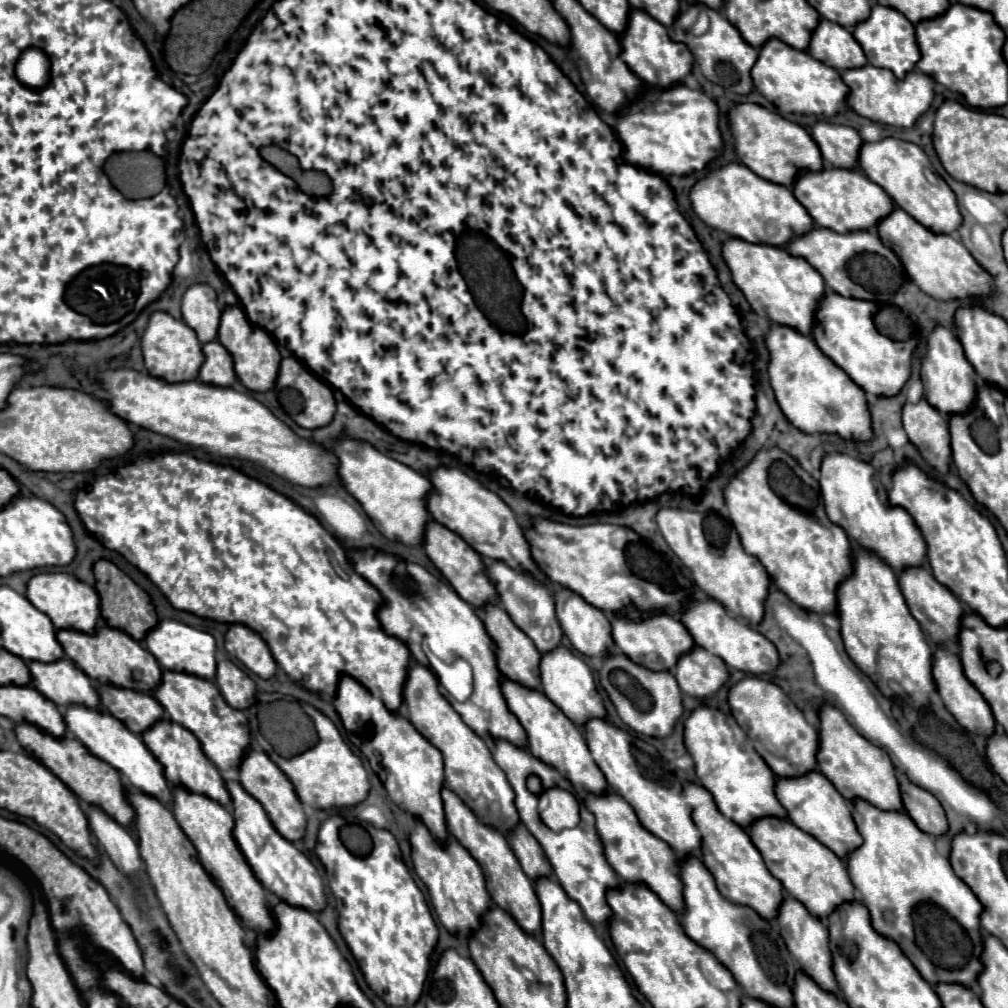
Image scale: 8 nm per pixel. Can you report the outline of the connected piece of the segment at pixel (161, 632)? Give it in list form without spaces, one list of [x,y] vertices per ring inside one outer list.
[[[162,620],[162,622],[158,622],[156,628],[152,628],[146,634],[144,646],[148,652],[154,654],[154,658],[158,660],[162,670],[188,672],[188,674],[196,674],[206,680],[214,680],[214,676],[216,676],[216,656],[214,656],[216,644],[208,632],[196,630],[178,620]]]

